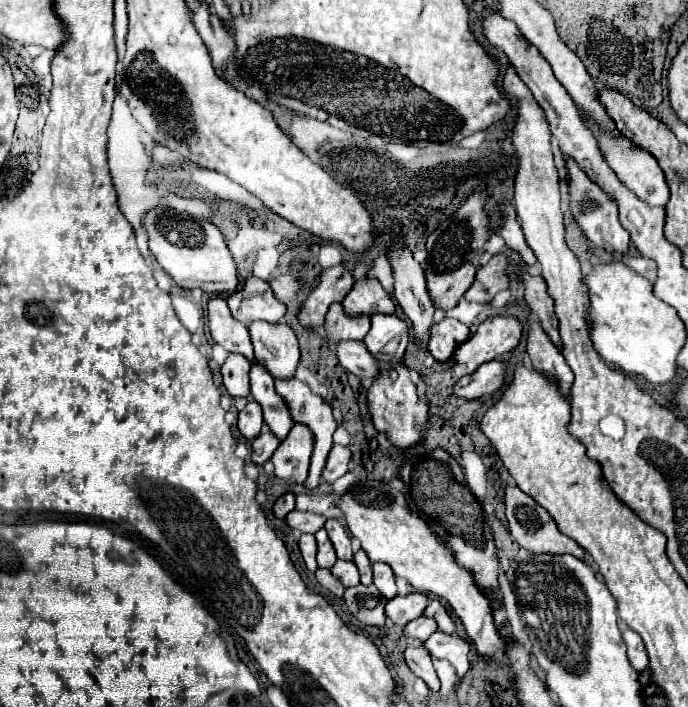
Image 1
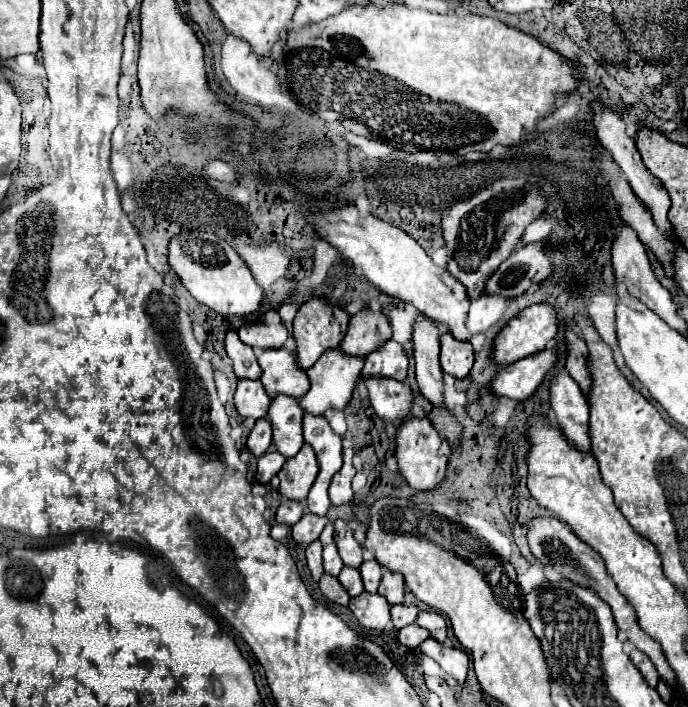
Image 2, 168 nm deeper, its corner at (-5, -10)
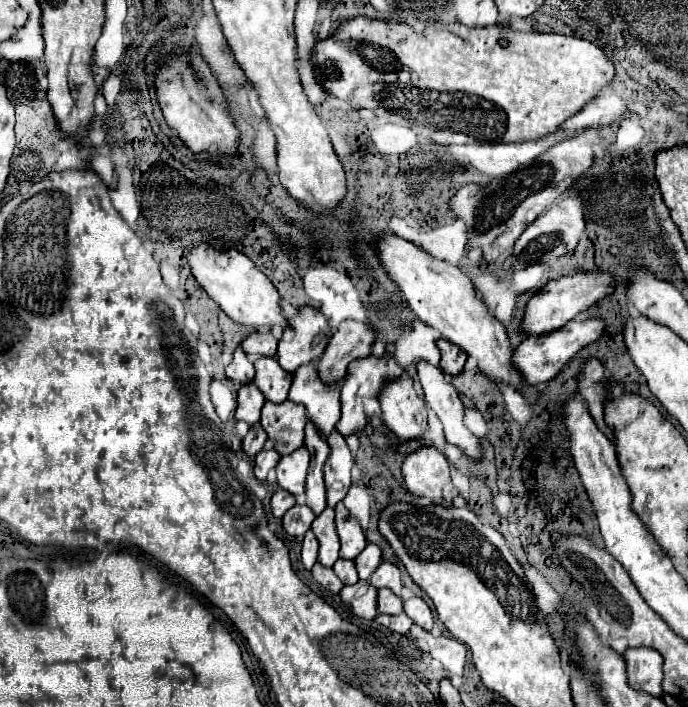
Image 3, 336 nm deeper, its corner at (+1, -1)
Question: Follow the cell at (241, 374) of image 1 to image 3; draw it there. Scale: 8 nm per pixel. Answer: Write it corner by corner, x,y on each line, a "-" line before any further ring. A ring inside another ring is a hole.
254,384
242,386
238,390
238,408
236,408
234,418
254,426
260,420
260,410
262,410
264,402
266,400
262,398
262,392

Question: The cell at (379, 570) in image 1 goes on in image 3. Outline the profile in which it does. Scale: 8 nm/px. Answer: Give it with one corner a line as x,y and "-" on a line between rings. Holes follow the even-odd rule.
382,562
374,574
370,576
370,584
374,588
390,588
396,596
400,596
402,590
402,582
400,582
400,568
392,562

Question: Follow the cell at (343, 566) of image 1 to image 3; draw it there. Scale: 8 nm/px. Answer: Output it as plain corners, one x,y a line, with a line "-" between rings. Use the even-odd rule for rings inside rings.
338,560
334,566
334,572
336,576
344,582
344,584
356,584
358,582
358,574
356,574
356,566
352,560

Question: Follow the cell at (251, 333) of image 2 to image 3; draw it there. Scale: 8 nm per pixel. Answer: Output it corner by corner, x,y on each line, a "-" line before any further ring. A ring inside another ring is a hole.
250,334
244,342
242,342
242,350
252,356
276,356
278,350
278,340
272,334

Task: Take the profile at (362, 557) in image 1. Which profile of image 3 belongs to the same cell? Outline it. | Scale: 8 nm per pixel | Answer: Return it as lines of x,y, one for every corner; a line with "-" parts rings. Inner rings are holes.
368,544
358,556
356,556
356,570
360,580
368,580
370,574
378,568
378,564
382,562
382,550
376,544

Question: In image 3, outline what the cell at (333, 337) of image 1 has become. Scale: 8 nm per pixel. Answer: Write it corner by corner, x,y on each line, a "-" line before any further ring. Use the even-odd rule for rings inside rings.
306,364
296,370
288,400
306,406
308,420
314,422
322,436
328,436
340,418
340,386
326,386
318,378
314,364

